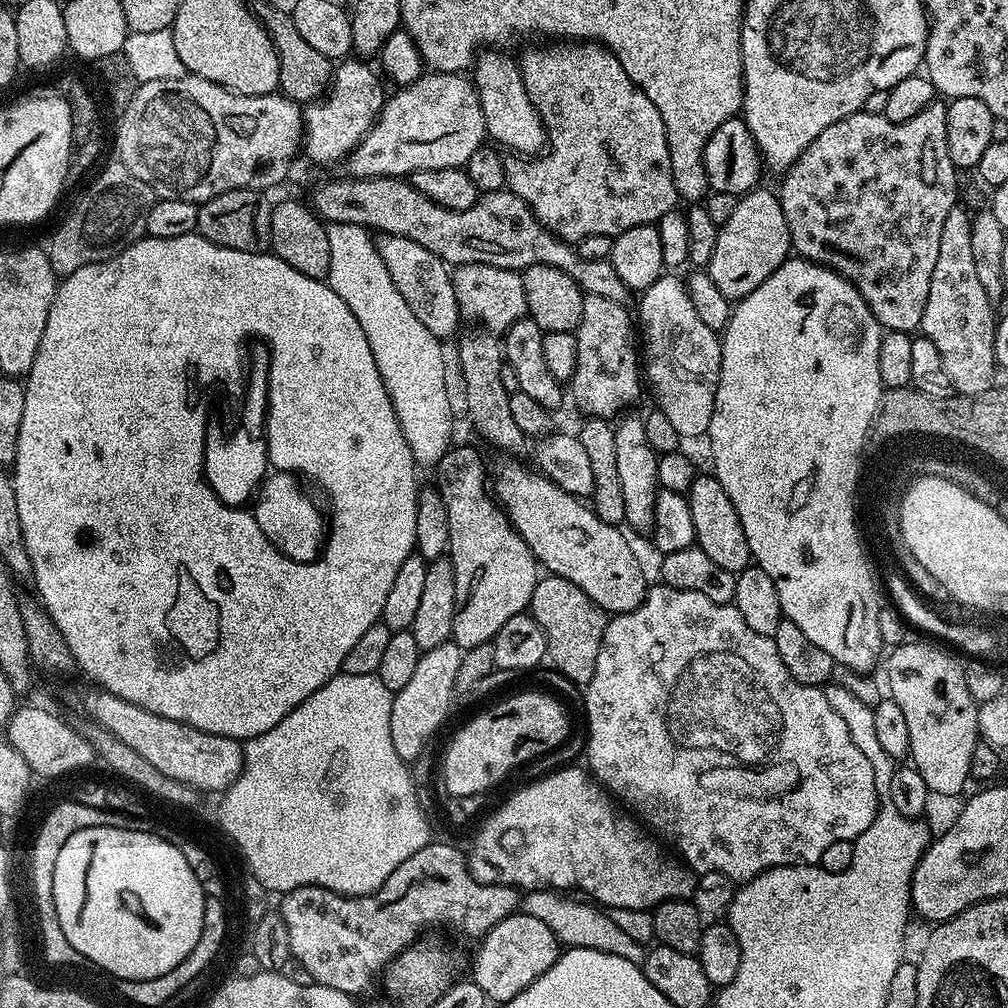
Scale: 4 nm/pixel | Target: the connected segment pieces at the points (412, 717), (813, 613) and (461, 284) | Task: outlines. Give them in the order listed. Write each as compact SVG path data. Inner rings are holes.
M455 642L421 651L418 667L410 682L394 693L390 710L390 738L394 738L394 750L398 750L398 758L405 762L415 762L418 757L425 755L427 748L424 747L443 726L448 716L448 707L452 704L452 696L457 695L454 678L458 678L461 655L462 650Z
M789 258L789 259L787 259L787 260L785 260L785 261L784 261L784 264L783 264L783 265L782 265L782 266L778 266L778 270L774 270L774 274L770 274L770 278L766 278L766 282L762 282L762 286L758 286L758 290L754 290L754 291L753 291L753 292L751 292L751 294L750 294L750 295L748 295L748 296L746 296L746 297L744 297L744 299L743 299L743 300L741 300L741 301L739 301L739 303L737 303L737 304L736 304L736 305L735 305L735 307L733 307L733 310L732 310L732 317L731 317L731 318L729 318L729 320L728 320L728 327L727 327L727 328L725 328L725 329L724 329L724 331L723 331L723 333L722 333L722 343L721 343L721 346L720 346L720 349L721 349L721 350L722 350L722 366L721 366L721 367L720 367L720 381L719 381L719 382L718 382L718 390L717 390L717 391L716 391L716 401L715 401L715 402L714 402L714 414L713 414L713 415L712 415L712 417L711 417L711 418L710 418L710 426L709 426L709 427L708 427L708 430L707 430L707 433L706 433L706 436L707 436L707 439L709 439L709 438L710 438L710 439L712 439L712 464L713 464L713 466L714 466L714 467L716 467L716 469L714 469L714 475L715 475L715 477L716 477L716 481L718 481L718 482L719 482L719 484L720 484L720 485L721 485L721 486L722 486L722 490L726 490L726 494L727 494L727 495L728 495L728 497L729 497L729 498L730 498L730 502L731 502L731 503L732 503L732 505L733 505L733 506L734 506L734 510L735 510L735 511L736 511L736 513L737 513L737 514L738 514L738 518L739 518L739 519L740 519L740 521L741 521L741 522L742 522L742 530L743 530L743 531L744 531L744 533L745 533L745 534L746 534L746 542L750 542L750 550L751 550L751 551L752 551L752 559L753 559L753 561L754 561L754 564L755 564L755 567L757 567L757 568L761 568L761 569L762 569L762 570L766 570L766 574L770 574L770 578L771 578L771 579L772 579L772 581L774 581L774 583L776 583L776 589L777 589L777 590L778 590L778 598L779 598L779 599L780 599L780 610L781 610L781 613L783 613L783 615L784 615L784 616L785 616L785 617L787 617L787 619L790 619L790 620L792 620L792 621L794 621L794 622L795 622L795 624L796 624L796 625L797 625L797 626L798 626L798 630L802 630L802 634L806 634L806 638L810 638L810 642L814 642L814 646L818 646L818 647L820 647L820 648L821 648L821 650L826 650L826 654L830 654L830 655L831 655L831 656L832 656L832 659L833 659L833 661L835 661L835 663L836 663L836 664L837 664L837 665L840 665L840 664L845 664L845 666L846 666L846 667L848 667L848 668L853 668L853 670L854 670L854 671L856 671L856 672L868 672L868 671L870 671L870 670L871 670L871 668L872 668L872 667L874 667L874 666L875 666L875 664L876 664L876 663L878 663L878 662L879 662L879 660L880 660L880 663L881 663L881 660L882 660L882 653L883 653L883 652L884 652L884 651L885 651L885 648L886 648L886 645L885 645L885 642L884 642L884 640L883 640L883 639L882 639L882 638L881 638L881 636L880 636L880 631L879 631L879 630L878 630L878 614L879 614L879 613L880 613L880 610L881 610L881 607L882 607L882 601L880 601L880 590L881 590L881 594L882 594L882 588L881 588L881 585L880 585L880 588L879 588L879 586L878 586L878 585L876 585L876 572L875 572L875 570L874 570L874 569L872 569L872 564L871 564L871 562L870 562L870 561L868 561L868 552L867 552L867 550L866 550L866 549L864 549L864 544L863 544L863 542L862 542L862 541L860 541L860 531L861 531L861 529L860 529L860 528L859 528L859 527L858 527L858 526L857 526L857 525L855 525L855 524L853 524L853 523L852 523L852 480L856 480L856 452L860 452L860 443L861 443L861 442L863 442L863 441L864 441L864 440L866 440L866 439L869 439L869 436L870 436L870 433L871 433L871 432L872 432L872 431L873 431L873 423L874 423L874 421L875 421L875 418L876 418L876 414L877 414L877 412L879 412L879 410L880 410L880 397L881 397L881 395L882 395L882 385L881 385L881 381L880 381L880 376L879 376L879 368L878 368L878 362L879 362L879 346L880 346L880 340L881 340L881 337L882 337L882 329L881 329L881 327L880 327L880 323L878 323L878 321L876 321L876 319L875 319L875 318L874 318L874 314L873 314L873 313L872 313L872 312L871 312L871 311L870 311L870 309L869 309L869 308L868 308L868 303L867 303L867 302L866 302L866 301L865 301L865 300L864 300L864 299L863 299L863 298L862 298L862 294L861 294L861 293L860 293L860 292L859 292L859 291L858 291L858 289L856 289L856 288L855 288L855 287L854 287L854 285L852 285L852 283L851 283L851 282L850 282L850 281L849 281L849 280L848 280L848 279L847 279L847 278L845 278L845 277L844 277L844 276L840 276L840 275L839 275L839 274L838 274L838 273L837 273L837 272L833 272L833 271L832 271L832 269L831 269L831 268L825 268L825 267L824 267L824 265L823 265L823 264L816 264L816 263L814 263L814 261L813 261L813 260L806 260L806 259L803 259L803 258Z
M462 264L452 272L452 285L456 301L460 307L460 316L465 321L477 320L493 334L507 332L514 322L525 319L528 311L524 293L524 277L519 271L485 264Z

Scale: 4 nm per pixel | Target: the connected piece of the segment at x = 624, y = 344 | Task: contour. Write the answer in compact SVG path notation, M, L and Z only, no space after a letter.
M585 295L582 306L582 322L576 329L578 342L578 362L574 366L574 374L570 381L570 396L576 399L576 404L588 418L619 417L640 396L642 388L642 356L638 351L638 332L634 320L628 317L629 309L623 304L607 300L601 296Z

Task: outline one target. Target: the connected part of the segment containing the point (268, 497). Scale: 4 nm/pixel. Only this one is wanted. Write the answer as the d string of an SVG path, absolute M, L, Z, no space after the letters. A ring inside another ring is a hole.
M278 470L267 475L258 488L252 513L262 528L278 534L279 543L291 544L291 546L283 547L285 556L302 564L311 564L319 559L322 551L326 538L326 518L325 515L323 518L319 508L304 492L299 482L301 483L293 473Z

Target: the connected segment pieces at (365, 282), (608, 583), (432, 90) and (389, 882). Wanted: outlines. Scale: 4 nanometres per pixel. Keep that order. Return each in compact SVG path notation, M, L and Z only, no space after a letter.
M328 224L330 238L330 270L326 283L350 306L354 318L358 318L358 326L366 330L366 342L370 342L370 350L374 350L374 362L378 362L378 374L382 374L382 382L390 394L390 402L394 406L394 414L398 418L398 426L402 426L402 438L406 438L406 446L410 446L410 454L421 469L435 469L437 462L453 447L452 440L452 400L448 397L448 372L444 369L445 345L436 339L422 322L406 306L406 298L398 294L398 286L394 286L394 278L390 278L390 270L386 270L386 262L376 249L376 240L369 229L358 224Z
M520 464L502 465L500 473L494 476L494 499L503 507L512 528L532 551L537 565L545 573L574 582L574 586L578 586L578 590L586 593L605 613L619 614L634 610L644 600L646 583L644 572L627 538L620 533L621 529L617 525L602 522L583 499L566 494L566 490L559 488L553 480L529 468L523 468Z
M429 71L422 74L413 84L406 84L395 89L396 93L389 95L384 101L384 108L380 111L380 115L375 124L368 129L368 133L363 136L360 143L348 153L346 163L348 163L347 175L353 180L369 180L375 176L398 176L401 178L411 177L414 172L422 170L446 170L447 168L464 168L468 163L470 154L474 154L474 150L478 150L485 143L486 129L484 126L484 115L482 114L482 106L480 99L476 93L476 86L472 83L467 75L458 72L437 72Z
M428 843L418 854L410 854L406 862L390 874L377 892L365 896L343 896L328 888L319 888L316 884L307 884L285 892L279 897L278 911L290 934L292 960L300 963L309 972L311 979L322 986L342 990L349 994L364 992L372 984L372 979L379 977L390 961L400 952L405 952L417 943L423 928L431 924L440 924L445 920L453 924L460 932L468 936L482 938L498 922L513 915L521 907L522 896L509 884L479 884L468 869L468 862L463 851L451 848L448 844Z

